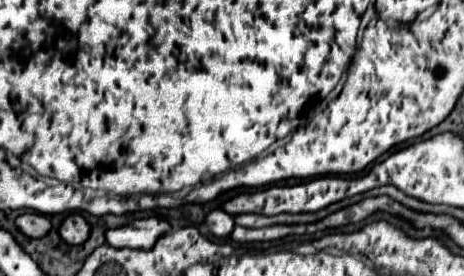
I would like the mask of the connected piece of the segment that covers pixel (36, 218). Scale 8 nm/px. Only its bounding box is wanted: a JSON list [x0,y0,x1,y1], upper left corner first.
[16,212,50,238]

